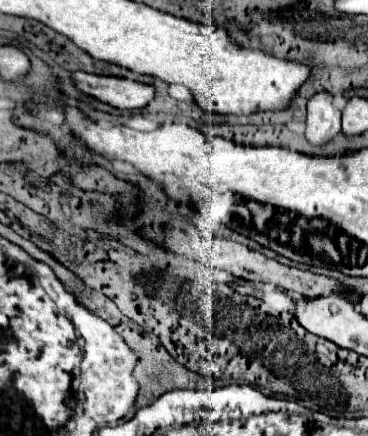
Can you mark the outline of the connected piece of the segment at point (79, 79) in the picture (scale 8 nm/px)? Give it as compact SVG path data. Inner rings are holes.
M75 72L71 74L71 78L81 94L93 96L99 102L105 102L119 110L145 108L153 100L153 86L139 84L133 80L115 76L95 76L87 72Z

